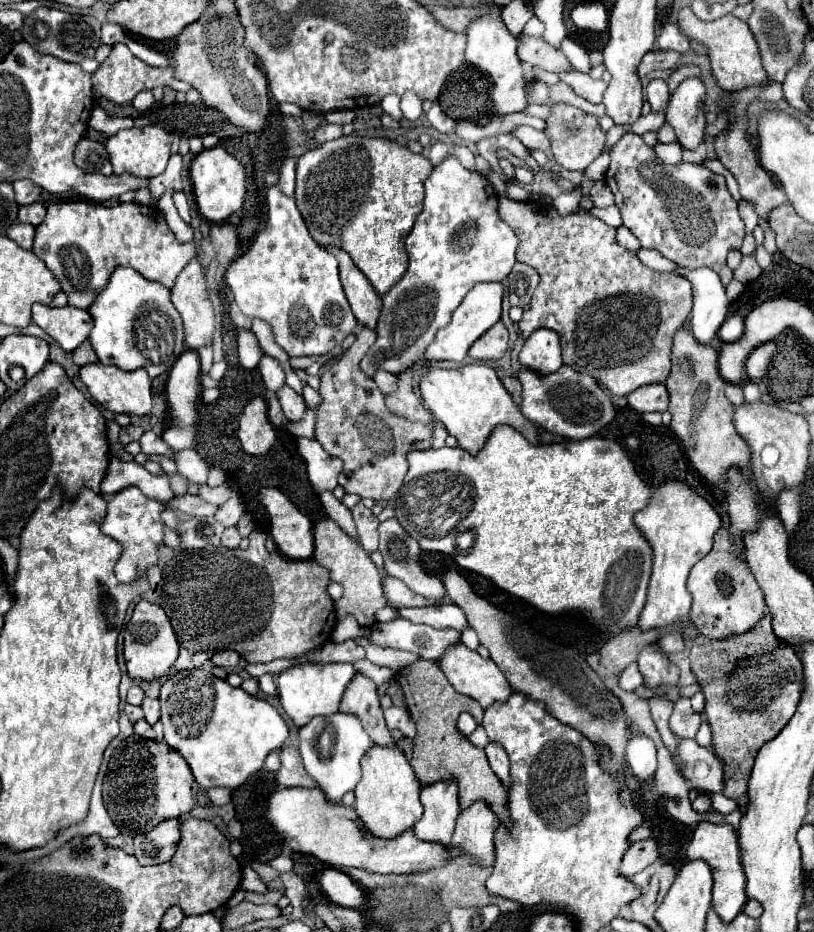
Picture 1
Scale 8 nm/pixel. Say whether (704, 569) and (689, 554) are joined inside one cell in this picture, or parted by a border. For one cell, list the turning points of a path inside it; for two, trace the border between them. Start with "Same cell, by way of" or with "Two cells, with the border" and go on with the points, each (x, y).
Two cells, with the border (690, 624), (689, 612), (692, 598), (689, 596), (689, 591), (686, 587), (687, 578), (692, 567), (710, 553), (714, 546), (715, 534), (722, 528)

